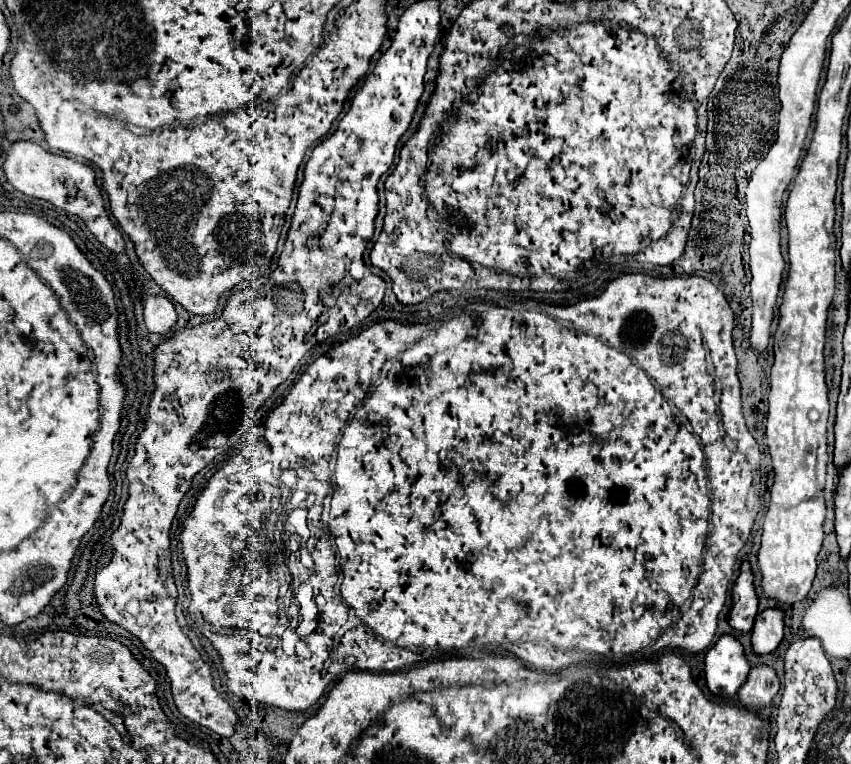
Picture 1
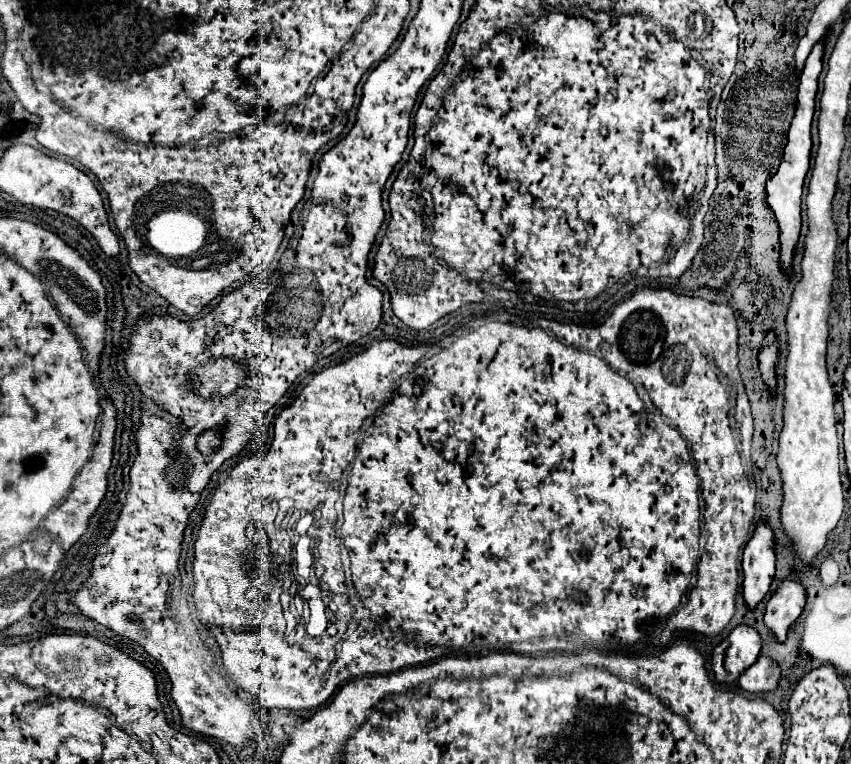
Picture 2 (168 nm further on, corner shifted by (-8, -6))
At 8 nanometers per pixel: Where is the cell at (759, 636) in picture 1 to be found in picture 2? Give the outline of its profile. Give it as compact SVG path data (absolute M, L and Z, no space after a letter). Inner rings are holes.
M788 577L778 585L764 613L764 623L776 635L778 641L786 639L788 627L800 617L804 603L806 603L804 589L794 577Z

